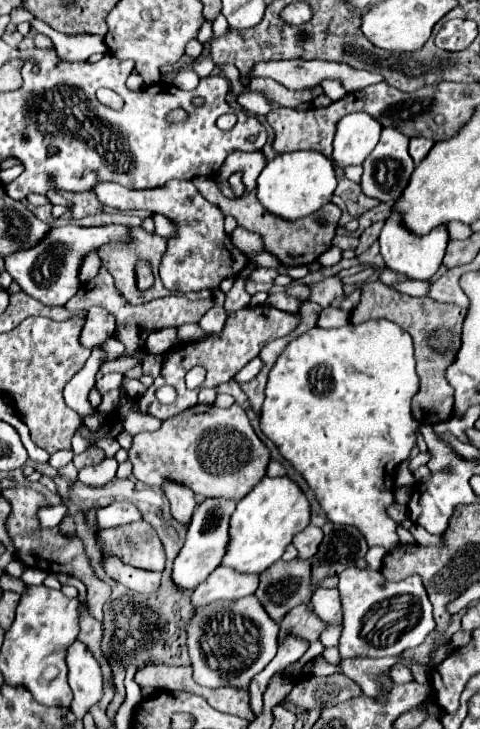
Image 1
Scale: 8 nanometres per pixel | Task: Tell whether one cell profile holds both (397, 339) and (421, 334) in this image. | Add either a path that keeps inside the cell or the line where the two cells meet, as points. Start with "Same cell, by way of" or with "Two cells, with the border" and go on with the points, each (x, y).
Two cells, with the border (351, 323), (358, 325), (371, 319), (385, 318), (386, 320), (397, 322), (404, 330), (410, 333), (414, 341), (416, 372), (419, 378), (418, 391)

